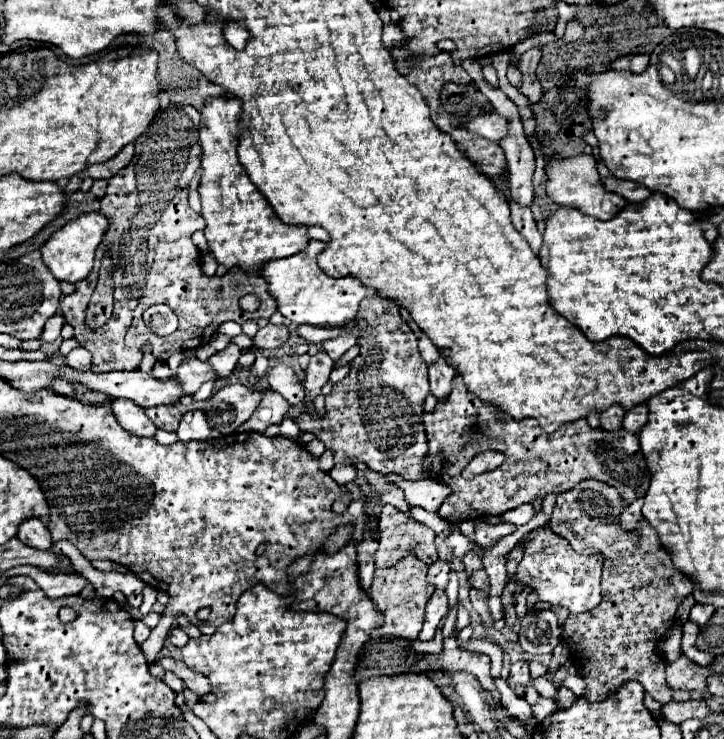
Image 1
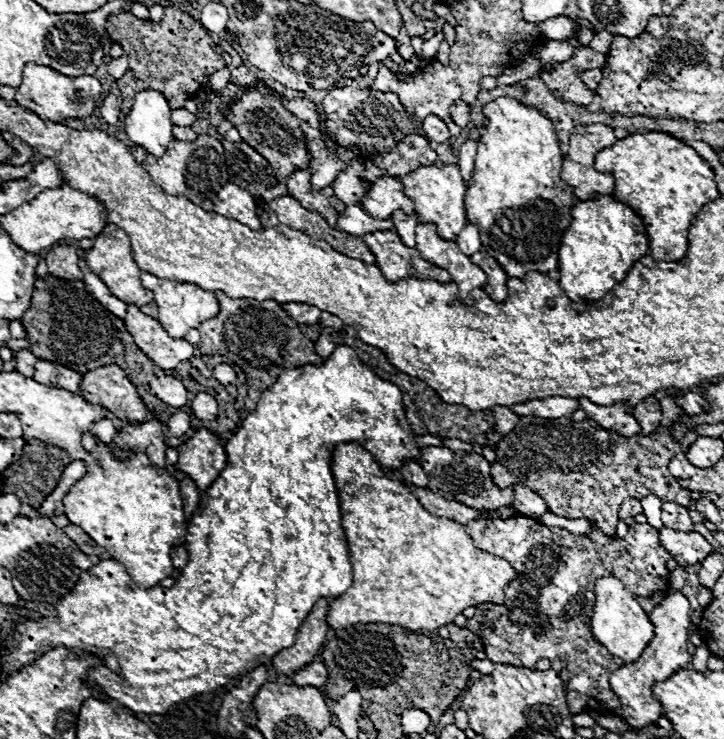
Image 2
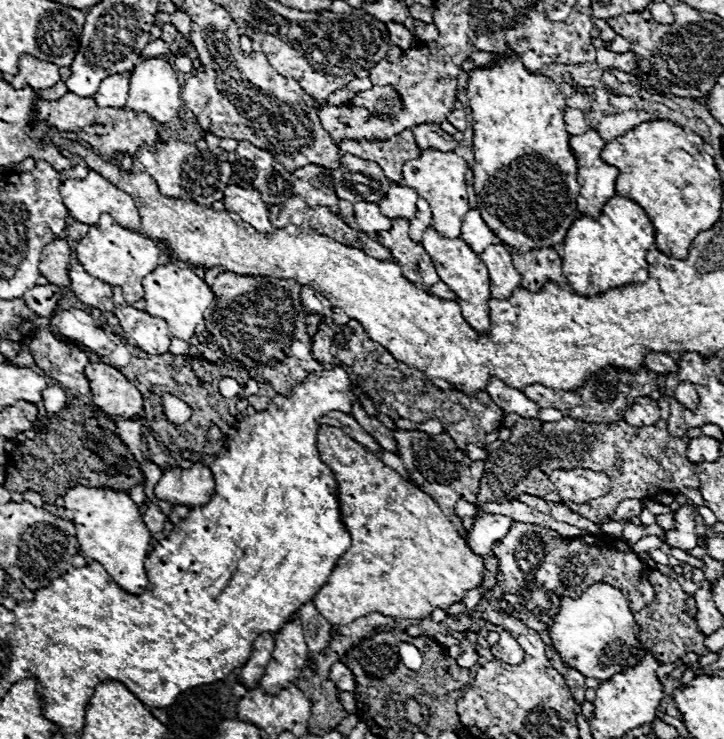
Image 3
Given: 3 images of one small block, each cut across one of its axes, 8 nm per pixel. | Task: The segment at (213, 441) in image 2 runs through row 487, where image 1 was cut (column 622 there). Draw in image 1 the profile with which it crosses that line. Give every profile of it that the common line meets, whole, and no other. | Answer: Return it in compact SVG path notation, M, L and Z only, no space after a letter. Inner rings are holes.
M580 154L580 156L574 156L572 160L562 160L560 164L548 164L546 176L548 176L548 184L546 184L548 196L560 206L578 208L582 214L588 214L600 220L612 220L624 208L624 204L628 204L616 192L604 192L604 184L598 174L594 156Z

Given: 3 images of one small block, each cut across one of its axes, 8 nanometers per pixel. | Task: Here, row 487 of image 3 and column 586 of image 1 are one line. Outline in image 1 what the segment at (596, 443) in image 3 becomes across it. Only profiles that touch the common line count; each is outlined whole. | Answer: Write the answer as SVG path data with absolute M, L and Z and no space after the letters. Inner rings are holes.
M584 480L584 482L576 484L574 488L570 488L568 492L562 492L562 494L556 496L556 506L554 506L552 520L558 520L558 518L570 518L570 520L558 522L558 524L554 524L554 526L552 526L552 522L550 522L550 528L552 528L556 534L564 536L564 538L572 544L574 550L586 550L586 554L602 554L602 558L604 558L604 568L602 568L602 602L600 602L596 608L588 610L588 612L582 612L582 614L568 614L566 622L562 624L562 640L564 640L568 652L570 652L572 662L576 664L580 676L582 676L584 682L586 682L586 692L584 692L584 696L586 696L588 700L594 702L596 698L604 698L606 692L612 692L612 688L616 688L616 684L622 684L624 680L638 680L638 682L644 686L644 690L646 690L656 702L668 704L668 702L672 700L672 688L668 688L668 684L666 684L666 658L662 656L658 644L662 644L664 634L668 632L668 628L672 628L674 616L676 616L676 608L678 608L678 604L680 604L688 594L692 594L694 584L692 584L690 580L684 580L684 576L680 576L680 572L676 572L676 568L672 568L672 560L668 558L668 552L664 550L664 546L660 544L660 540L656 540L656 530L648 524L646 518L642 518L642 520L638 522L638 528L636 528L636 530L624 530L624 528L620 526L618 518L620 518L620 514L622 514L624 504L626 504L626 502L624 502L624 498L620 496L620 492L618 492L616 488L612 488L612 486L604 484L604 482L598 482L598 480Z

